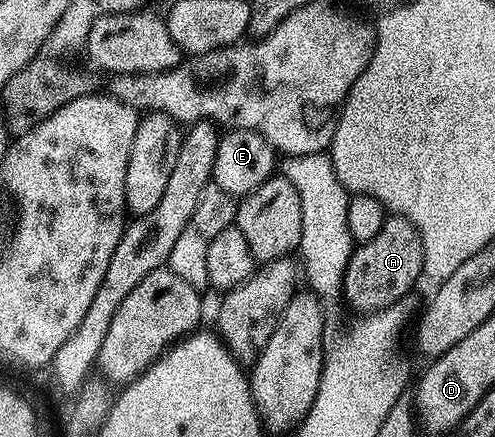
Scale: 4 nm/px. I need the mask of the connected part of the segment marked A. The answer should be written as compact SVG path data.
M389 215L378 234L361 243L353 251L346 266L342 300L345 300L356 314L389 308L411 293L408 291L415 286L416 279L421 279L423 270L424 251L418 230L405 216Z

